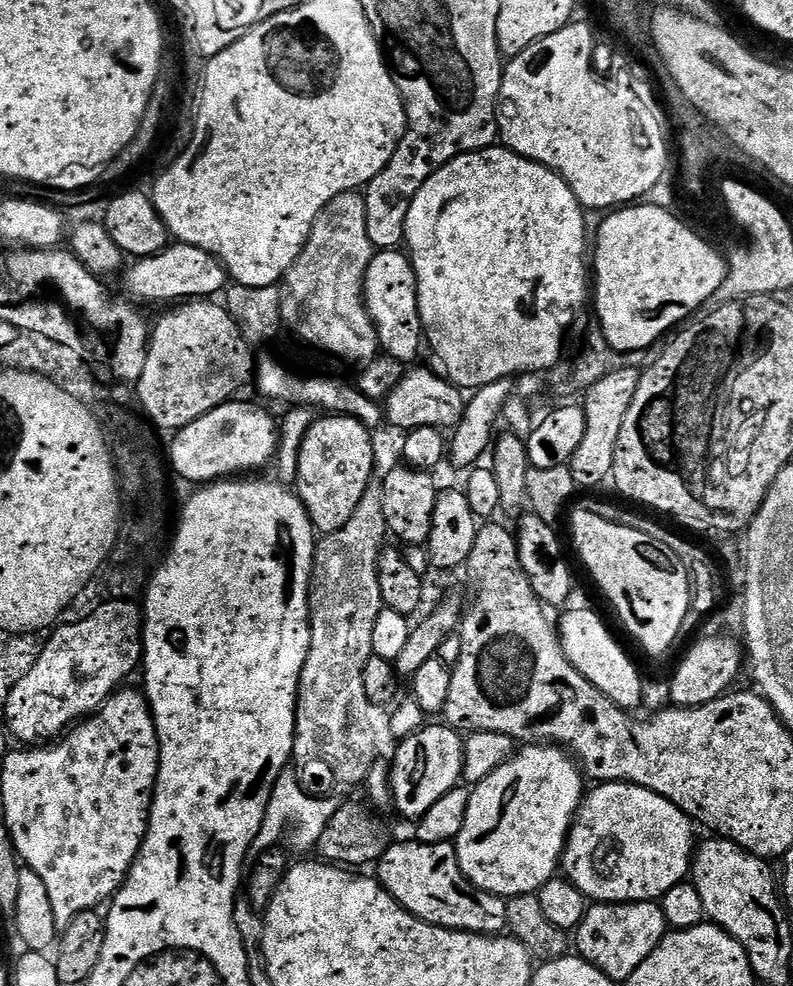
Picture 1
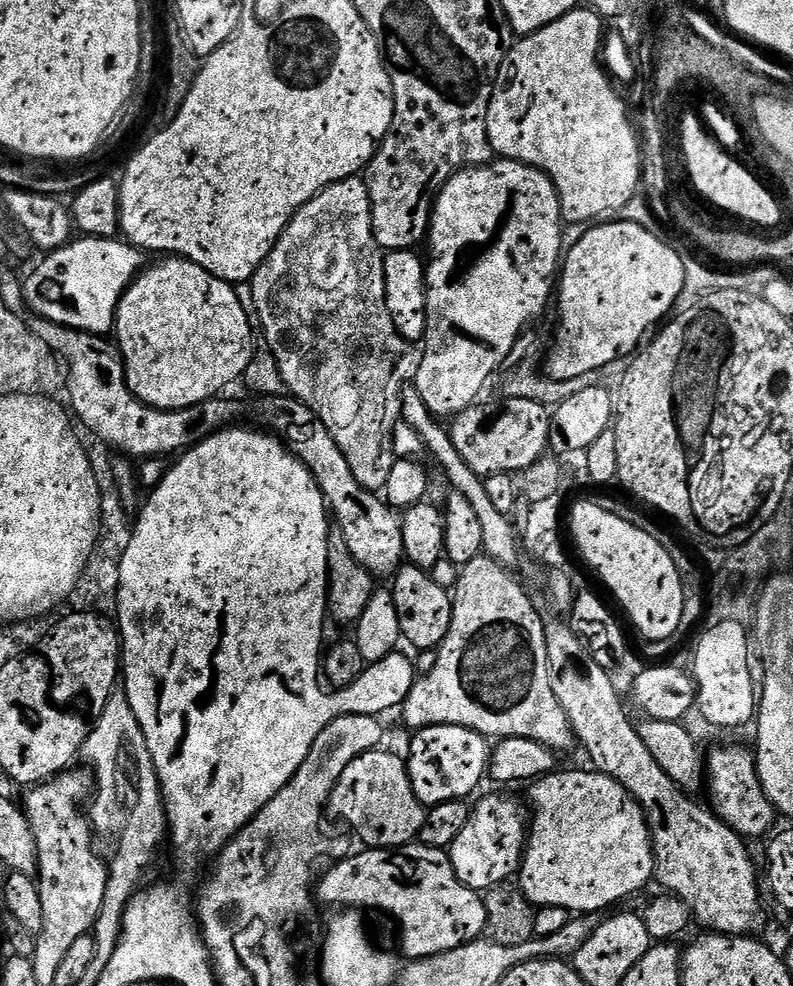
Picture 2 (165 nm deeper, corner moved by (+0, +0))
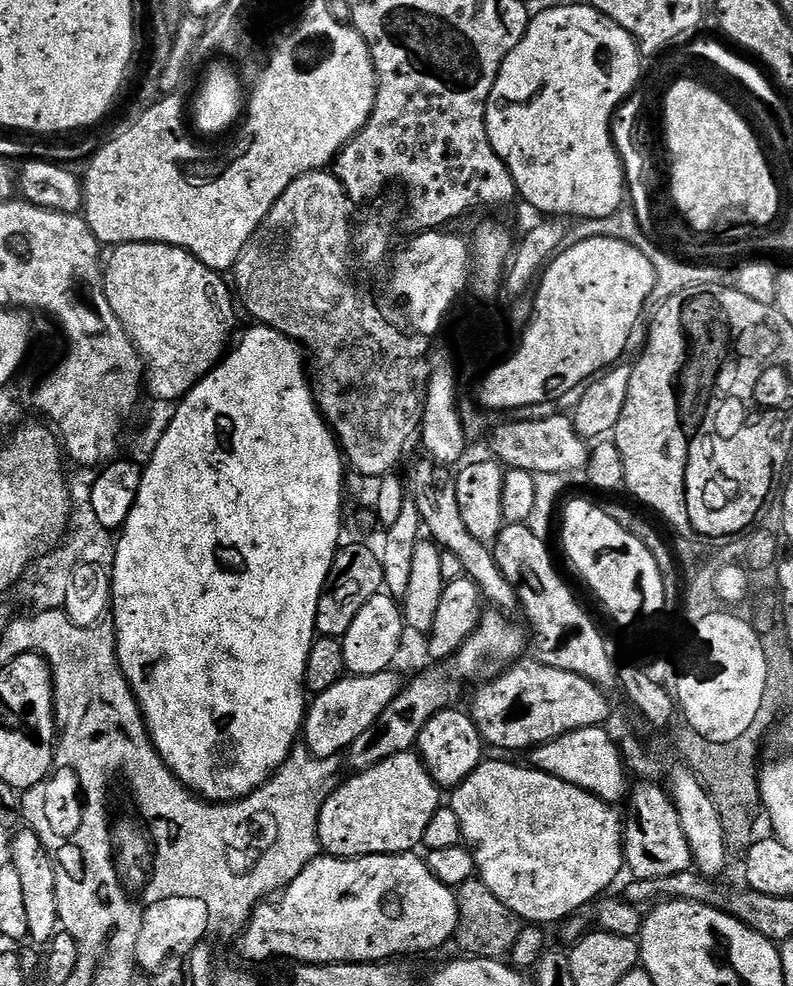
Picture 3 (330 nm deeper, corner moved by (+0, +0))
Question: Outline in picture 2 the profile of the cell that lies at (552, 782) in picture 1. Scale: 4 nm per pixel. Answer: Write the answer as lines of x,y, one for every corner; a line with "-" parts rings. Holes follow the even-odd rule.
484,796
471,809
466,830
454,838
450,855
458,878
467,888
487,890
511,881
524,861
530,820
524,808
512,796

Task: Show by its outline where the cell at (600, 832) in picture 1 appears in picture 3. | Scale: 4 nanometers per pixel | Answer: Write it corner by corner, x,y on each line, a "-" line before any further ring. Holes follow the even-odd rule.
492,760
482,762
467,778
451,793
450,807
454,814
458,814
458,822
462,826
462,837
472,853
475,871
479,879
483,880
486,886
490,886
490,894
501,900
511,912
520,917
521,921
529,925
547,926
555,920
567,921
575,917
579,908
584,908
588,903
599,901
605,895
604,892
616,880
616,875
625,871
624,863
624,828
622,827
622,816
616,813
617,809
611,804
605,804
591,792
582,790
570,782
562,782
562,778
551,776
549,772
540,772
531,766
519,768
516,764
507,764
504,760

